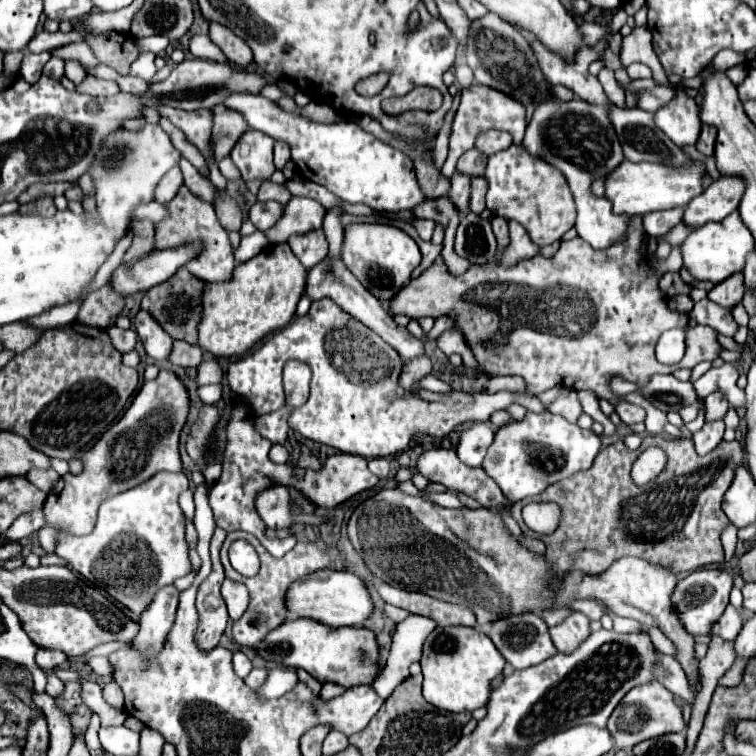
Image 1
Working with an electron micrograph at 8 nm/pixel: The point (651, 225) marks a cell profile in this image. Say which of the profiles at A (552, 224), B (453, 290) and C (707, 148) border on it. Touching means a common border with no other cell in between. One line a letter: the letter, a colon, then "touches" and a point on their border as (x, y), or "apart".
A: apart
B: touches (643, 226)
C: apart

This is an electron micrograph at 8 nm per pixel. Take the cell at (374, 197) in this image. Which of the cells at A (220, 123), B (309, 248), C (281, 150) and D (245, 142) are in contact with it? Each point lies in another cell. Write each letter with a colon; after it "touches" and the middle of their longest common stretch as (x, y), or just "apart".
A: touches (238, 112)
B: apart
C: touches (286, 144)
D: touches (263, 132)

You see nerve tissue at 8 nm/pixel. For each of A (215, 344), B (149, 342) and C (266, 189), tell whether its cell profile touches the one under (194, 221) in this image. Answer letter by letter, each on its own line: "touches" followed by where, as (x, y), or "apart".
A: touches (223, 280)
B: apart
C: apart

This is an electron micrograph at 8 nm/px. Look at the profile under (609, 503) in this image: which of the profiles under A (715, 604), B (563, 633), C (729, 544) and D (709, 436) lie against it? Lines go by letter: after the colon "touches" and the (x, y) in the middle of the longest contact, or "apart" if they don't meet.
A: touches (698, 569)
B: apart
C: touches (721, 542)
D: touches (706, 453)

